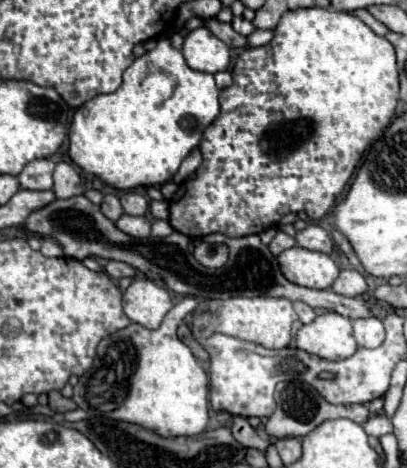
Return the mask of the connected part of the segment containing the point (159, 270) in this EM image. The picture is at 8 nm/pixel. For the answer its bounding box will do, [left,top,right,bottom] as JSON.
[24,195,372,319]

